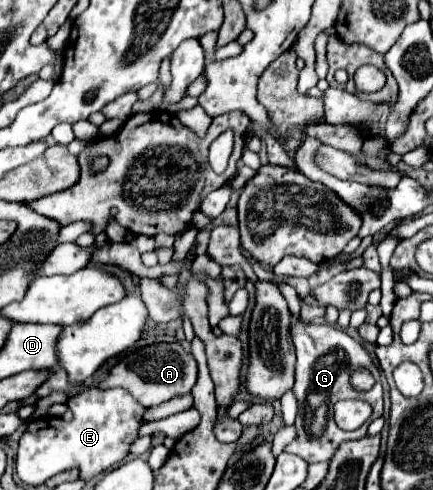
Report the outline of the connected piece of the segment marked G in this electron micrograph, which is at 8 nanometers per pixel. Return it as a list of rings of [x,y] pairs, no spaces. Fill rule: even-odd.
[[[290,317],[290,335],[296,347],[298,363],[296,363],[296,383],[294,383],[294,395],[298,399],[298,415],[296,415],[296,429],[298,437],[284,447],[286,453],[294,453],[302,457],[308,463],[318,463],[318,461],[328,461],[338,445],[348,439],[362,439],[366,435],[368,425],[382,417],[384,405],[382,405],[382,385],[380,385],[380,369],[374,363],[374,357],[364,349],[364,345],[350,337],[346,331],[332,327],[328,323],[304,323],[300,317]],[[354,367],[366,367],[372,371],[376,385],[374,389],[360,393],[352,389],[350,385],[350,371]],[[340,399],[362,399],[372,405],[374,413],[362,427],[356,431],[342,431],[334,423],[334,403]]]

